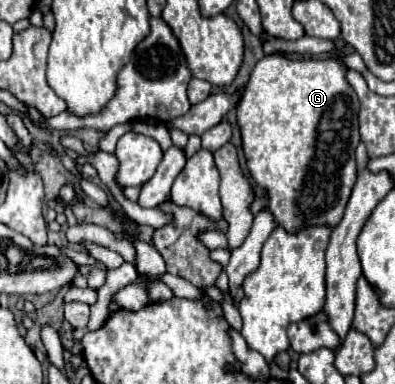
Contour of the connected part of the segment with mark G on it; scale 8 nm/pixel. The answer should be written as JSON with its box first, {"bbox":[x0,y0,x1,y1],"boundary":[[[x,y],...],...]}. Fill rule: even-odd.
{"bbox":[237,46,359,232],"boundary":[[[351,46],[339,48],[329,58],[301,58],[291,60],[285,54],[269,54],[257,62],[251,78],[237,104],[237,120],[243,136],[243,152],[247,168],[253,180],[267,190],[269,210],[273,212],[279,226],[295,232],[303,226],[337,226],[343,218],[345,204],[357,180],[355,148],[359,144],[357,126],[357,94],[349,86],[345,72],[345,56],[353,52]]]}

